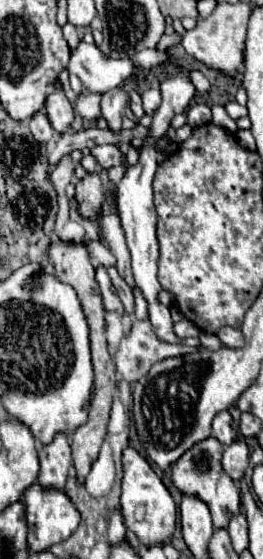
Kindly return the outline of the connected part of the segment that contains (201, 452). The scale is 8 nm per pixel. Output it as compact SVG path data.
M209 437L197 445L193 445L173 467L173 483L181 493L197 495L203 499L211 511L213 517L213 527L221 529L227 527L229 519L237 513L241 513L241 495L239 489L233 485L233 481L227 477L227 473L221 467L221 455L223 455L223 445L215 439Z

